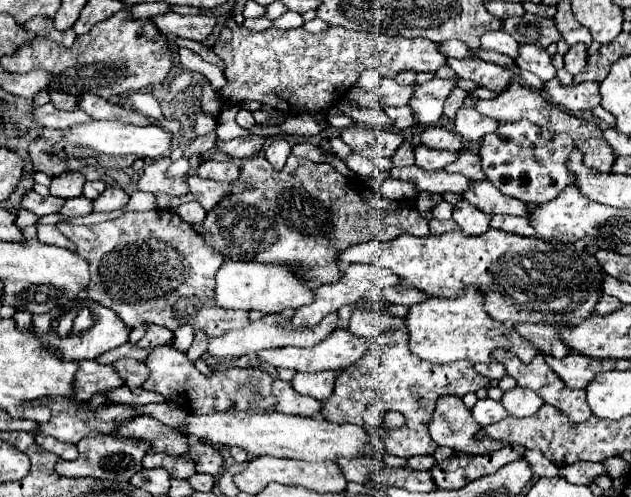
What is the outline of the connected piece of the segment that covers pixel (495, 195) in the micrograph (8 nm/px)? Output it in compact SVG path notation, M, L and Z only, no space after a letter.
M473 180L471 186L461 194L463 200L471 202L473 206L481 208L487 214L513 214L513 216L527 216L525 202L517 198L501 194L489 180Z

